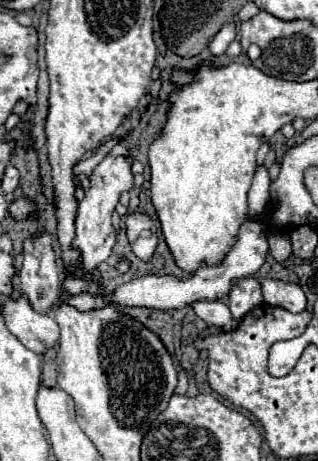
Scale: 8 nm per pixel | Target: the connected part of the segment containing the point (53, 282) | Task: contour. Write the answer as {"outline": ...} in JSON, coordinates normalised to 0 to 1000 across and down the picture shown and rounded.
{"outline":[[[154,503],[123,508],[110,521],[72,525],[72,581],[60,590],[60,629],[85,642],[97,668],[123,681],[154,681],[160,664],[186,651],[186,586]]]}

